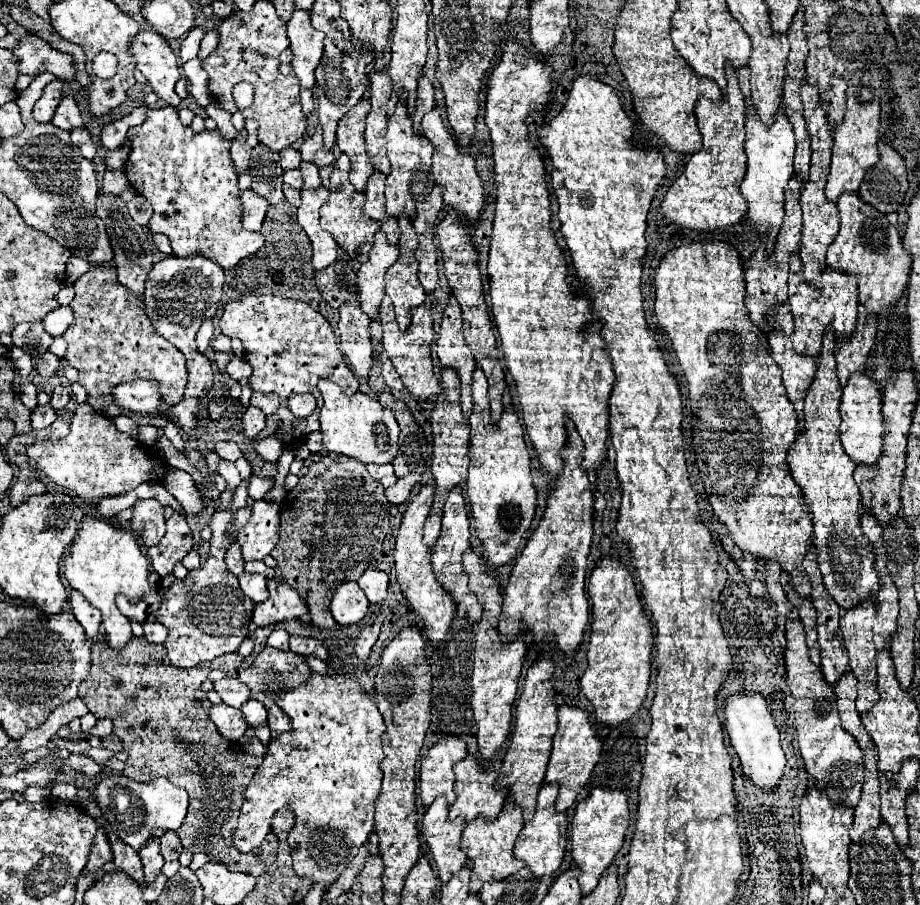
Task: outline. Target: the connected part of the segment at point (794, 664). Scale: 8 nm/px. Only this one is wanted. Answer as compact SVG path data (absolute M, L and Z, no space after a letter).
M799 618L785 622L785 636L785 680L795 700L795 726L799 732L799 750L805 760L805 768L819 788L827 782L831 800L853 806L859 802L863 788L863 752L857 746L857 740L841 726L833 686L809 660L809 648L805 644L803 624Z

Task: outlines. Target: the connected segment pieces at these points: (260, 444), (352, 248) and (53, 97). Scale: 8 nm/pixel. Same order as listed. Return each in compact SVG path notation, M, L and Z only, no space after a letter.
M271 436L267 440L255 440L255 450L265 462L277 462L277 458L283 454L283 448L285 444L277 436Z
M339 154L337 160L333 162L333 172L331 172L331 186L329 186L329 198L321 206L321 224L323 230L331 232L337 244L357 262L367 262L369 260L369 250L373 246L373 236L379 230L377 220L369 220L363 214L363 204L365 204L365 194L357 192L349 184L349 158L345 154Z
M53 80L53 82L43 90L41 98L37 100L37 104L35 104L35 108L33 108L33 118L35 118L37 122L41 122L41 124L51 122L57 106L59 106L59 100L61 100L61 96L63 96L61 86L63 86L63 82Z

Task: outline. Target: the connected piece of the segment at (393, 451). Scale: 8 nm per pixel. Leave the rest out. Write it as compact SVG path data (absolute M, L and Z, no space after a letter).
M319 380L317 388L323 396L321 408L321 434L323 434L323 448L335 454L345 454L351 458L361 460L363 464L387 464L397 456L397 438L399 438L399 424L391 410L383 408L377 398L355 392L353 396L345 396L341 388L331 380Z

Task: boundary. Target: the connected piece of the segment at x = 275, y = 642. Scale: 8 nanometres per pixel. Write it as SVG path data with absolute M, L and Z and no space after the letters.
M273 630L271 636L267 638L267 646L273 646L273 648L277 648L277 650L287 652L287 650L289 650L287 640L289 640L289 634L287 634L285 630Z

